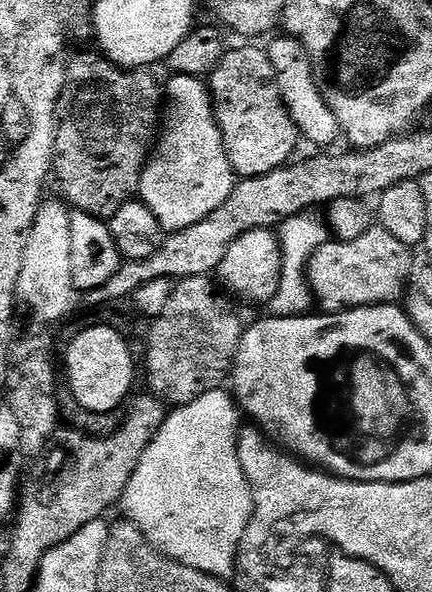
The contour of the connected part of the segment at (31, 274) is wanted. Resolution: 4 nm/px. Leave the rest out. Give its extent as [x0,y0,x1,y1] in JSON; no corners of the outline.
[16,200,73,323]

